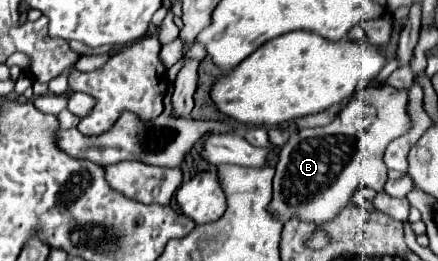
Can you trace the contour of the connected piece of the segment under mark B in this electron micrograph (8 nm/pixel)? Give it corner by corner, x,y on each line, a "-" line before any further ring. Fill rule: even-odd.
385,84
383,88
365,86
353,98
355,104
353,102
347,104
331,124
321,128
297,130
279,150
275,164
275,178
273,178
273,200
269,204
269,212
279,222
285,224
291,218
301,218
301,222
315,224
315,228
321,230
325,222
331,222
339,214
339,210
343,210
353,202
353,196
361,186
367,184
375,192
383,190
387,182
387,166
383,162
383,152
391,140
405,134
409,128
409,116
405,112
407,92
397,90
389,84

